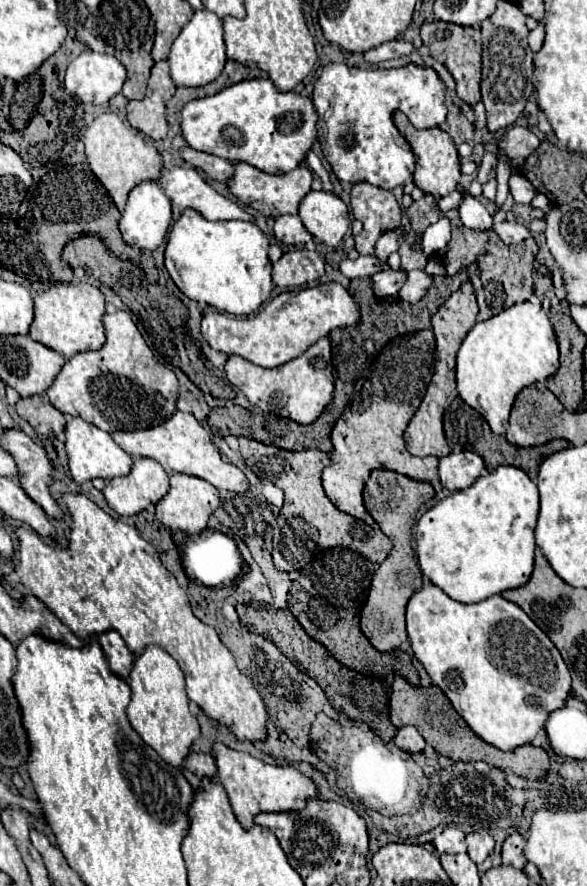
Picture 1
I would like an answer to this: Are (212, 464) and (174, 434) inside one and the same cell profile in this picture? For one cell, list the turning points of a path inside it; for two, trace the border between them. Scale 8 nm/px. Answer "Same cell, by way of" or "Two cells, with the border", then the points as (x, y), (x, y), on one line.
Same cell, by way of (194, 451)

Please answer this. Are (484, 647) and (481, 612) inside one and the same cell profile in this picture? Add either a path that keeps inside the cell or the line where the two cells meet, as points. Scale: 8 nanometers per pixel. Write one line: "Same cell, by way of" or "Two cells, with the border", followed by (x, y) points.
Same cell, by way of (477, 630)

